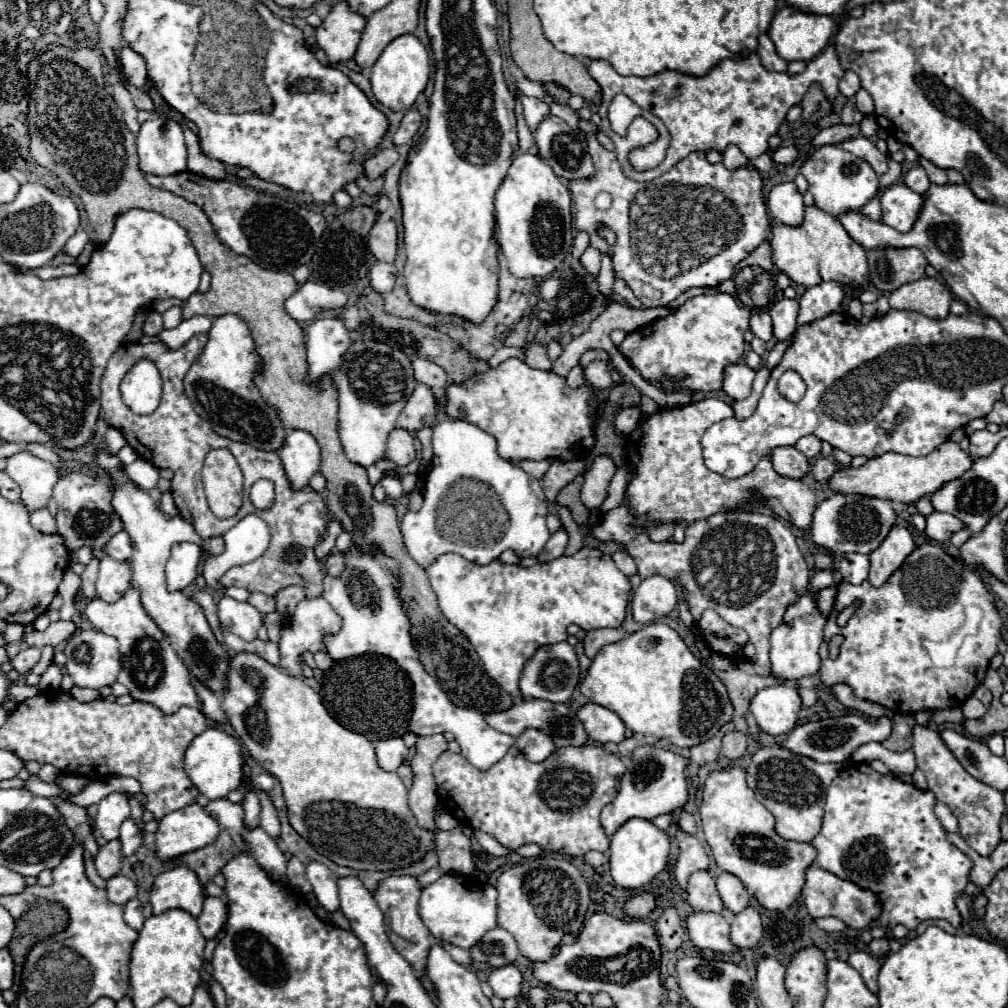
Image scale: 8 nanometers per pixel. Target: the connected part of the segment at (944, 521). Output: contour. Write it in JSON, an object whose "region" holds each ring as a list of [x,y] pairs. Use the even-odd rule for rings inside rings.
{"region":[[[935,511],[935,513],[931,513],[927,517],[927,529],[925,529],[925,533],[931,539],[935,539],[935,541],[947,541],[955,531],[965,529],[965,527],[967,525],[961,519],[957,519],[955,515]]]}

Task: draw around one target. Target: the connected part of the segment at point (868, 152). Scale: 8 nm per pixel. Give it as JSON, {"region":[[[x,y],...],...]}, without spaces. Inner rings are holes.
{"region":[[[867,137],[849,139],[849,141],[841,143],[839,147],[843,147],[843,149],[847,149],[847,151],[855,153],[855,155],[861,157],[861,159],[865,159],[865,161],[875,169],[877,175],[885,175],[887,169],[889,169],[889,167],[887,167],[887,155],[881,153],[881,151],[877,149],[877,145],[875,145],[871,139],[867,139]]]}

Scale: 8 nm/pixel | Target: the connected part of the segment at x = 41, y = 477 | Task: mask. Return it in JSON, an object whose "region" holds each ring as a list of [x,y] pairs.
{"region":[[[19,451],[5,461],[5,473],[21,487],[21,499],[25,507],[29,511],[45,507],[59,479],[57,469],[29,451]]]}

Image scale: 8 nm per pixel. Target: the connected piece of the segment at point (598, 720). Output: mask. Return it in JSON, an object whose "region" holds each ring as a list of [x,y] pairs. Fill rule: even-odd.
{"region":[[[587,703],[577,711],[577,717],[585,725],[587,735],[599,743],[621,743],[625,739],[627,727],[611,709]]]}

